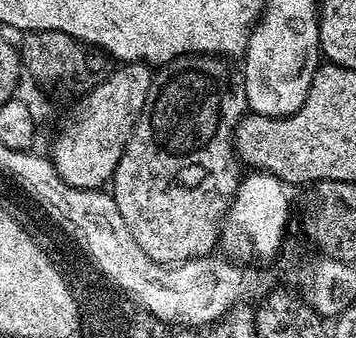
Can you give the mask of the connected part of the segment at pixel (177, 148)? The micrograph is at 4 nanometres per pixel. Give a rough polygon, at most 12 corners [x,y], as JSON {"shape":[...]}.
{"shape":[[219,56],[156,73],[112,176],[153,260],[216,249],[245,89]]}

